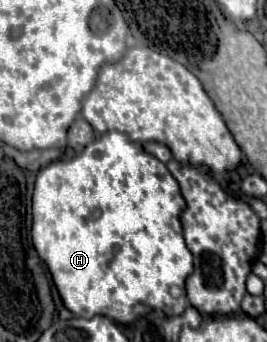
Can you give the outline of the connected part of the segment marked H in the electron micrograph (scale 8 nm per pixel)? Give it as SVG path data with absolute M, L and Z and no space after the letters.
M106 131L100 137L96 137L94 141L90 141L78 155L74 155L70 159L52 161L44 169L40 169L40 173L36 177L34 195L32 195L32 217L34 217L32 243L40 255L40 259L48 265L66 309L70 309L78 317L92 319L94 315L104 315L116 323L126 325L126 323L134 321L136 317L150 313L154 309L162 309L166 315L182 315L188 305L184 281L192 273L192 253L184 243L182 225L180 225L180 211L182 209L184 209L184 199L180 195L180 187L178 187L176 179L170 175L170 171L166 169L166 165L162 161L158 161L154 155L146 153L142 143L132 141L128 135L118 133L118 131Z

